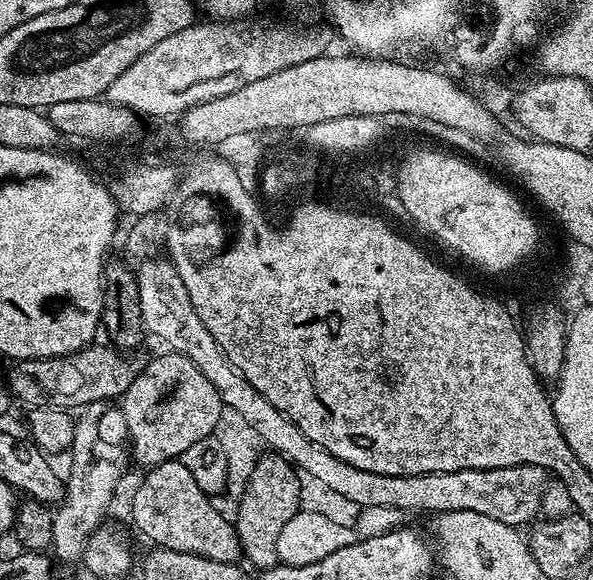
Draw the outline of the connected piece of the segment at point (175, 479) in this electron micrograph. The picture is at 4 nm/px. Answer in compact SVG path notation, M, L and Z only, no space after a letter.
M179 458L161 461L146 474L148 476L144 478L143 485L136 490L135 497L131 500L131 520L137 531L144 532L152 540L152 545L178 552L192 552L226 564L236 563L240 559L241 549L236 525L230 519L227 521L211 505L212 497L201 490L197 479L193 478L193 474Z

